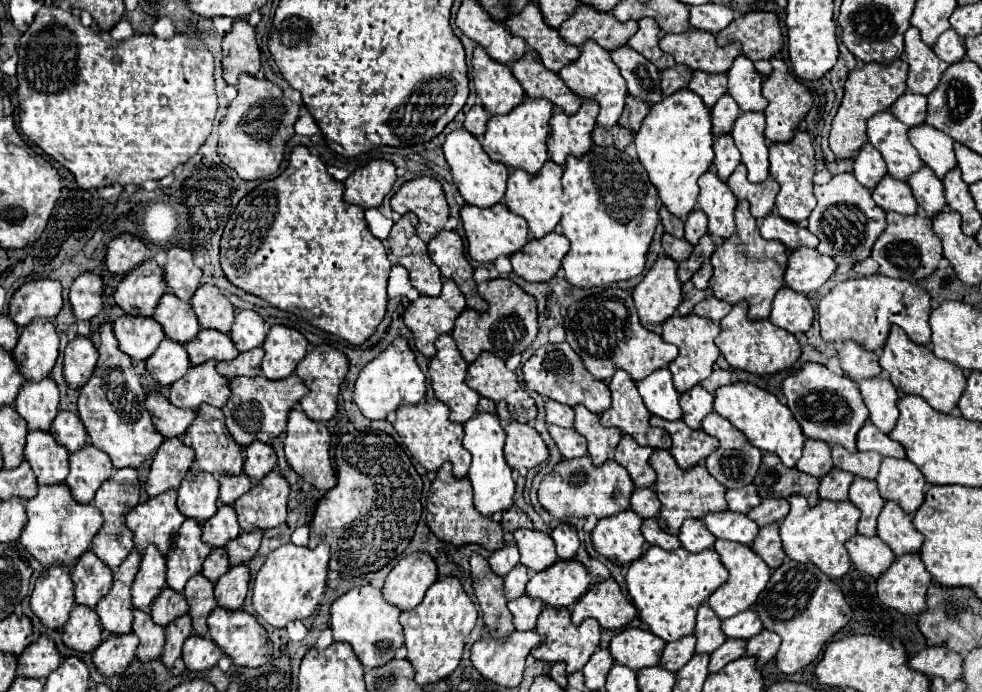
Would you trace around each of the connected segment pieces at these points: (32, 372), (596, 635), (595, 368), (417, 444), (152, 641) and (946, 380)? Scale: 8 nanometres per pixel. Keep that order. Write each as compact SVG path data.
M36 318L22 328L12 354L26 380L42 380L52 372L58 358L58 344L60 338L54 320Z
M544 606L542 614L538 616L538 626L536 626L536 630L538 630L540 636L542 636L542 642L540 642L540 646L532 648L532 656L534 656L536 660L550 662L550 664L554 664L554 662L566 662L566 666L568 666L566 672L568 672L568 674L584 668L584 664L586 664L586 662L590 660L590 656L596 652L598 640L600 640L600 632L602 632L598 620L586 618L582 624L576 626L576 624L570 620L568 608L558 608L558 606Z
M614 286L574 302L564 316L564 328L566 342L580 354L588 372L604 382L612 378L616 368L626 370L630 378L638 382L656 368L668 366L678 354L676 346L664 342L660 334L650 332L640 324L630 290Z
M440 400L432 402L418 402L418 404L404 404L396 410L396 422L394 428L400 434L402 442L410 450L410 454L426 468L426 470L438 470L446 460L452 462L452 470L458 478L466 476L470 468L470 452L462 446L462 424L454 424L448 418L448 406Z
M132 608L132 616L134 616L132 630L140 638L136 656L140 660L156 660L156 656L162 656L164 648L164 626L156 624L150 614L140 612L138 608Z
M896 324L892 326L890 336L882 348L880 366L884 372L888 372L888 378L900 392L922 396L934 410L940 410L946 414L958 404L958 398L964 392L964 384L966 384L964 370L948 360L936 358L928 346L920 346L912 342L908 334Z

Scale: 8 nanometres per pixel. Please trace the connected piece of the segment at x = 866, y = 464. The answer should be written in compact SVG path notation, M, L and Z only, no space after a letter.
M832 446L834 466L856 476L876 478L882 456L876 452L848 452L844 446Z

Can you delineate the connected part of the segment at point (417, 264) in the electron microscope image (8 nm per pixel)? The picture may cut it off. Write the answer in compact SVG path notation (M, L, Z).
M408 212L394 226L388 236L388 248L410 272L410 284L426 296L438 296L442 290L440 268L430 260L426 244L416 234L418 216Z

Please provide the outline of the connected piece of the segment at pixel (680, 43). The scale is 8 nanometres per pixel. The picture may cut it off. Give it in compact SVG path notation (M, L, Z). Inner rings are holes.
M690 28L684 34L664 34L660 48L674 56L678 64L686 64L692 70L704 70L710 74L728 72L732 60L740 54L740 44L730 42L718 46L714 34Z

